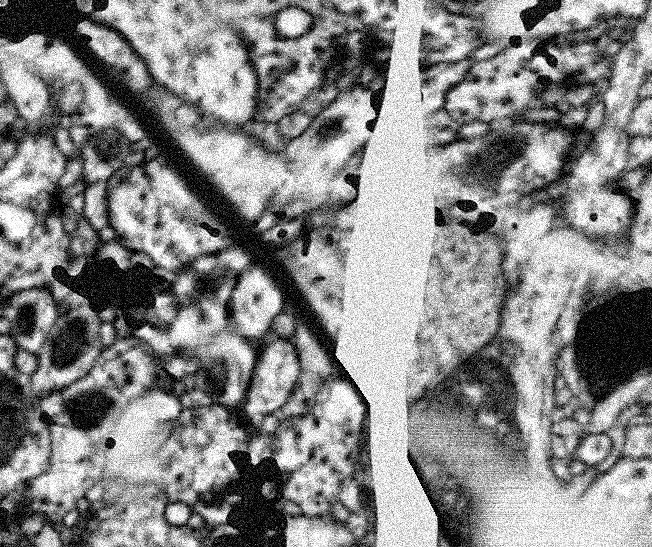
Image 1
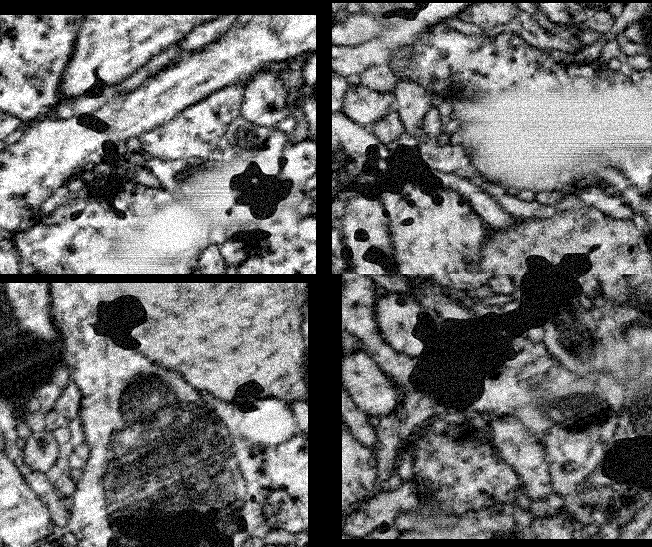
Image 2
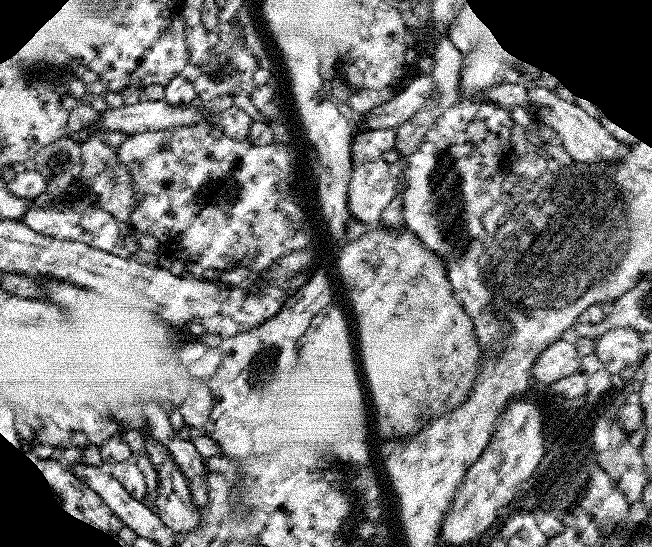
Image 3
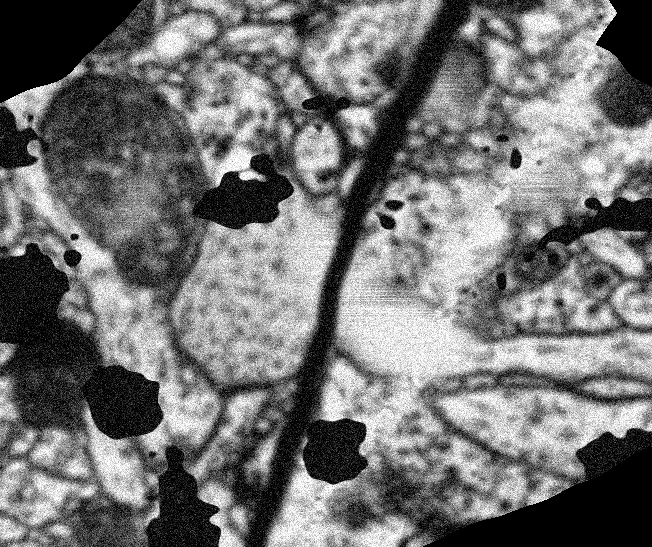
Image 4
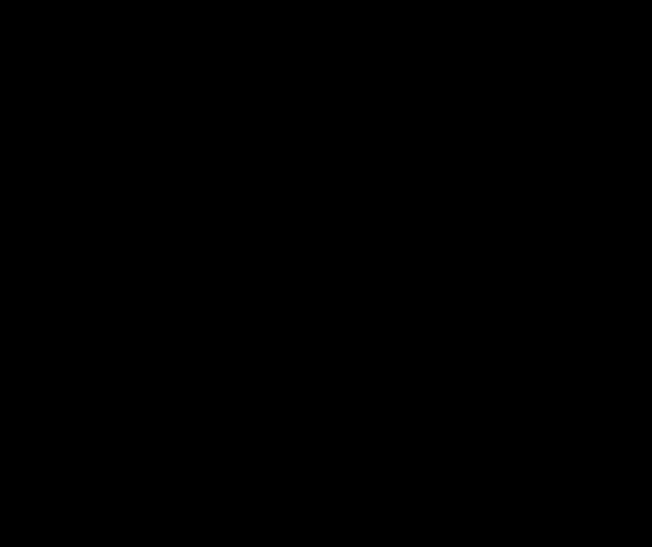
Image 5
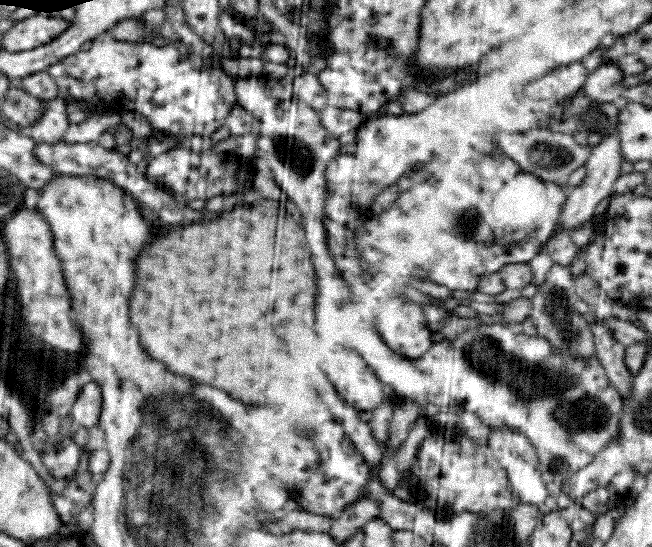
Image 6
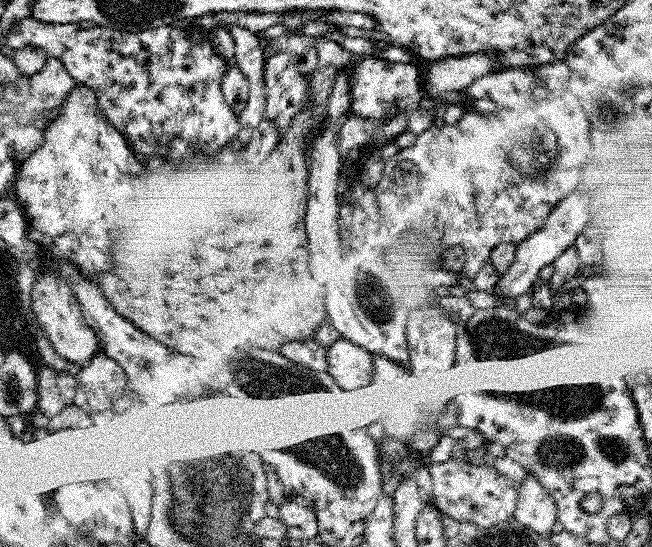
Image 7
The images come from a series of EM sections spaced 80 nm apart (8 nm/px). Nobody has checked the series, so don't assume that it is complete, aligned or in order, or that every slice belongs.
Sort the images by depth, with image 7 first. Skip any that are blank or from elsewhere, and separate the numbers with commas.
7, 3, 6, 2, 4, 1

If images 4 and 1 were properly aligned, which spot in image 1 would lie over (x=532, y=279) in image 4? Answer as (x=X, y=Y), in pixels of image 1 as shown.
(x=116, y=133)

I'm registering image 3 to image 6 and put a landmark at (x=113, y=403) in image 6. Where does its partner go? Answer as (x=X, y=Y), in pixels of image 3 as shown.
(x=540, y=352)

